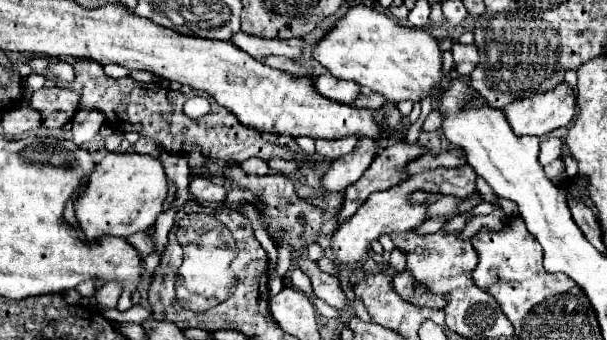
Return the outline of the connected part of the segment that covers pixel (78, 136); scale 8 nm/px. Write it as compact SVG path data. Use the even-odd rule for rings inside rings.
M79 110L73 118L73 142L75 144L85 144L89 140L93 140L101 126L105 122L105 116L103 112L97 112L97 110Z

